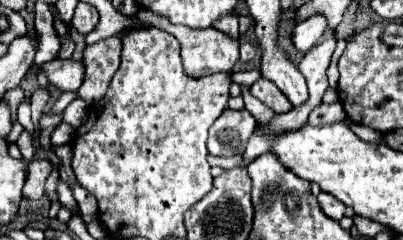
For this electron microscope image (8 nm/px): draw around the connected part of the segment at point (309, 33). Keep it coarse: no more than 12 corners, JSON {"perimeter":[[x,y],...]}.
{"perimeter":[[312,16],[292,30],[292,44],[308,52],[328,24]]}

